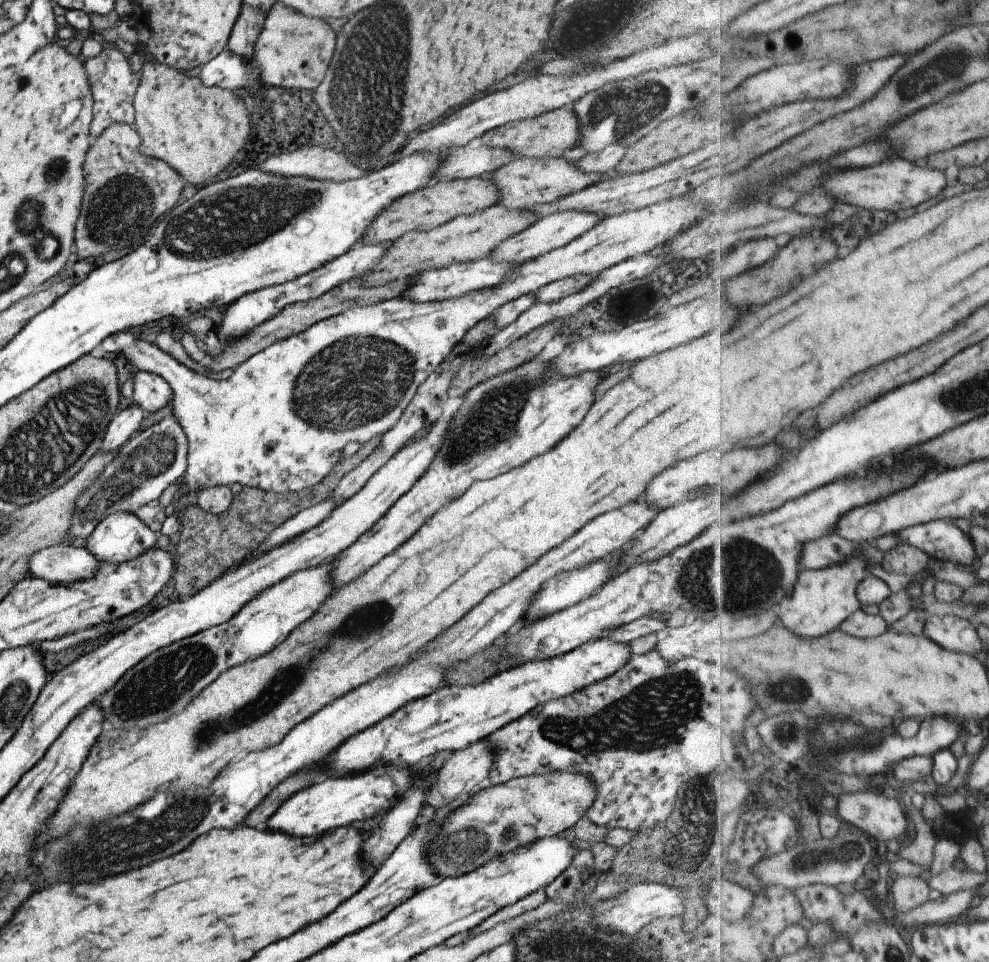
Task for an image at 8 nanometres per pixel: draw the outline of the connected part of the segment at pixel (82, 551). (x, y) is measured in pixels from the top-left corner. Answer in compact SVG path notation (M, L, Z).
M70 541L37 550L28 561L29 576L52 584L70 584L89 579L99 562L86 547Z

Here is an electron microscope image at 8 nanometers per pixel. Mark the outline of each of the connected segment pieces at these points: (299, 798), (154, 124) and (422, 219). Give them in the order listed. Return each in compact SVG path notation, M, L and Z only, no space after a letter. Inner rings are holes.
M380 767L372 771L346 776L327 776L292 796L289 796L266 821L266 830L284 832L298 838L320 836L328 830L348 826L352 822L362 822L390 810L397 800L409 789L415 775L414 770L403 767Z
M147 61L141 68L141 81L134 95L134 128L141 136L139 151L168 163L186 182L200 184L222 172L234 158L234 154L246 144L250 134L250 112L243 99L232 89L207 87L199 76L190 77L177 68L164 63Z
M469 178L469 179L456 179L453 181L449 180L441 180L441 181L434 181L432 184L428 184L428 186L420 187L418 190L409 192L408 194L405 194L404 196L401 196L399 199L396 199L392 204L389 204L382 212L379 212L379 215L376 216L376 218L371 222L371 225L367 228L367 231L365 232L364 236L360 238L360 241L365 237L365 241L368 242L368 244L372 245L380 245L382 244L389 244L393 240L396 240L399 236L402 236L405 232L408 231L429 231L433 228L445 225L446 222L449 220L452 220L453 218L456 218L458 215L471 215L474 213L477 213L478 211L484 210L485 208L488 208L489 206L492 206L496 204L497 198L499 197L499 193L497 192L496 185L488 178Z

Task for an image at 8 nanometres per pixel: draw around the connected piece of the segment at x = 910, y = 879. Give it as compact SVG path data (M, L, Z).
M902 874L891 888L896 910L909 913L926 905L931 900L932 889L923 877Z

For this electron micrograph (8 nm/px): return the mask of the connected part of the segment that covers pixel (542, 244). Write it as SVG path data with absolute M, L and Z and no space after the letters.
M558 211L557 213L545 216L544 218L541 218L540 220L533 222L528 228L525 228L522 232L519 232L518 234L512 235L511 237L508 237L506 240L503 240L501 243L497 244L497 247L494 247L491 250L491 253L489 254L488 258L490 260L496 261L497 263L502 263L505 261L506 263L516 263L519 265L520 263L538 258L540 255L546 254L547 252L550 252L551 250L566 246L569 242L572 242L575 238L578 238L579 236L582 236L585 232L588 232L588 229L591 229L594 225L597 224L598 220L602 220L602 218L606 217L600 217L596 213L587 213L582 211Z

